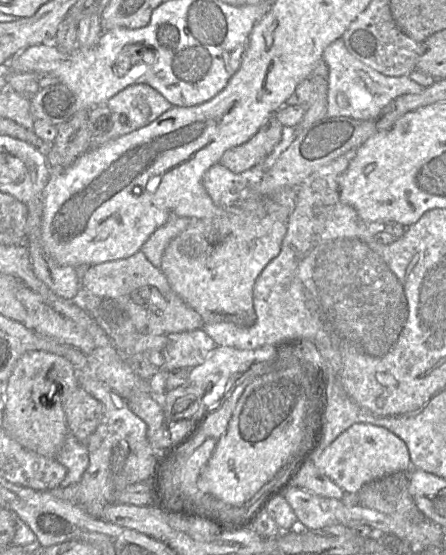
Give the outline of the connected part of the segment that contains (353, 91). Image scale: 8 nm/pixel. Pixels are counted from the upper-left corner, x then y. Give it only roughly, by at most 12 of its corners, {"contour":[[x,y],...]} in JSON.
{"contour":[[338,38],[324,50],[326,117],[370,120],[425,89],[361,62]]}

